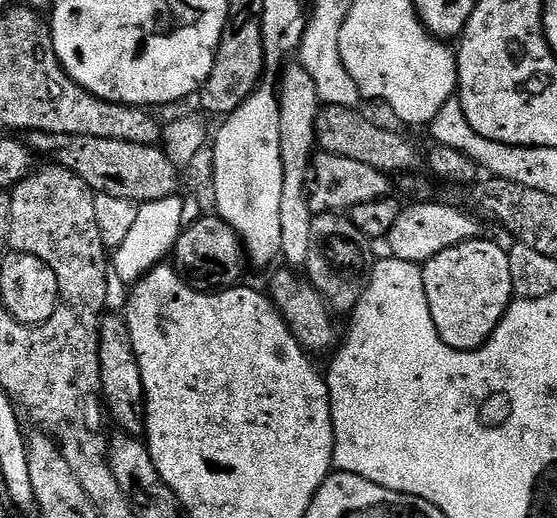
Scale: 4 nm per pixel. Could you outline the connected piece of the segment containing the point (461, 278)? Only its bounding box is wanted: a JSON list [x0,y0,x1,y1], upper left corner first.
[422,236,515,350]

